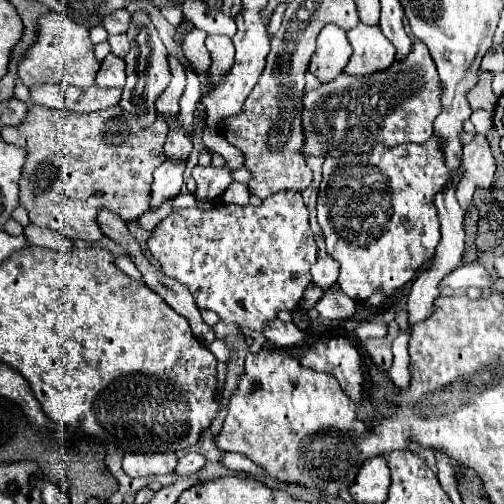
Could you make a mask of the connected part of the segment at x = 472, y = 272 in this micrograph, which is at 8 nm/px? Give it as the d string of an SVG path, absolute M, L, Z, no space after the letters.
M467 263L467 265L457 267L451 275L447 275L443 287L445 285L451 287L451 289L457 289L457 291L463 291L463 289L469 289L469 287L477 287L477 289L483 291L483 289L493 287L493 277L483 265Z

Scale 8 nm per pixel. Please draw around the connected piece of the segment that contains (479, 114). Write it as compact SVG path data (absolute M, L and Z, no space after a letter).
M473 111L471 121L473 121L473 125L475 125L477 131L487 133L489 127L493 125L493 113L489 113L489 111Z

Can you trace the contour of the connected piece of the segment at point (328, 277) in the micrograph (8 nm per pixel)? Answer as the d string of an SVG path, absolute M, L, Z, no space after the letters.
M329 255L319 257L317 263L311 267L311 275L313 275L313 281L315 281L319 287L329 289L329 287L337 281L337 275L339 275L337 261L331 259Z

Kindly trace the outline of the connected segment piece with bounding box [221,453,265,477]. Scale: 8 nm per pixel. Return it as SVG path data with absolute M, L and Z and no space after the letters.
M225 453L221 463L227 467L227 469L233 469L233 471L239 471L239 473L247 473L251 477L259 477L259 475L265 475L265 469L261 469L259 465L255 465L253 461L249 461L245 455L239 455L239 453Z

